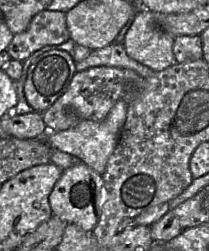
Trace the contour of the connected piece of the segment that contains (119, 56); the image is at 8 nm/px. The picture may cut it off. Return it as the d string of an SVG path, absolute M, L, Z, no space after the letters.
M112 43L106 47L92 50L87 58L76 62L77 71L97 66L131 69L144 78L151 77L158 73L129 57L123 44L119 43Z

